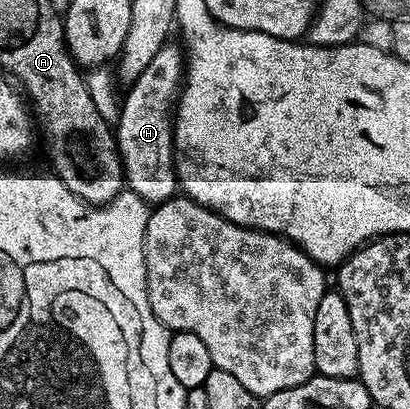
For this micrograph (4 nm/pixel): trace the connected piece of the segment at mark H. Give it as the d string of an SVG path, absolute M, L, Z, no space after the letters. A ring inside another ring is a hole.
M167 43L156 51L152 63L144 67L138 78L129 82L127 91L120 101L114 138L118 140L118 154L122 157L122 169L126 172L129 192L140 195L146 204L153 207L163 205L179 192L178 167L174 163L174 110L178 94L184 84L184 53L177 44Z

